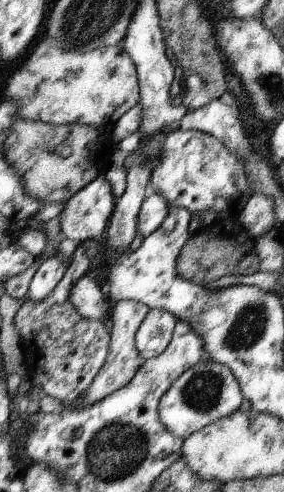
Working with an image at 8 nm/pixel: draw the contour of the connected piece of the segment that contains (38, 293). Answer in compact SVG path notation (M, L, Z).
M53 255L37 268L27 293L31 301L45 301L51 295L51 291L57 287L67 272L62 263L63 259Z

